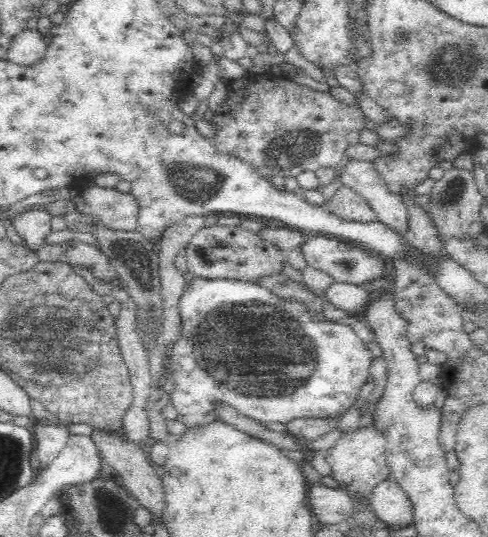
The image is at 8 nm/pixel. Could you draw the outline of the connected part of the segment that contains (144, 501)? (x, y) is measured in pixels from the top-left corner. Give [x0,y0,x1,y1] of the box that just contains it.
[91,429,164,521]

